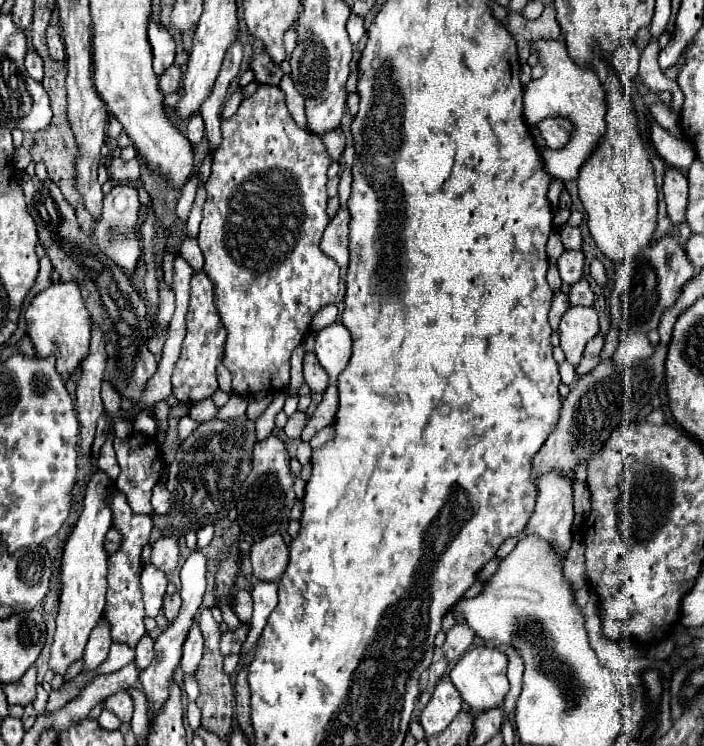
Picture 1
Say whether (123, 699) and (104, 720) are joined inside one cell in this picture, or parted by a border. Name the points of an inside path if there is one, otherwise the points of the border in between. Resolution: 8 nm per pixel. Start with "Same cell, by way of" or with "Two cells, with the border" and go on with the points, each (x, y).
Two cells, with the border (105, 709), (108, 709), (109, 711), (115, 713), (115, 715), (119, 717), (119, 719), (123, 723)

